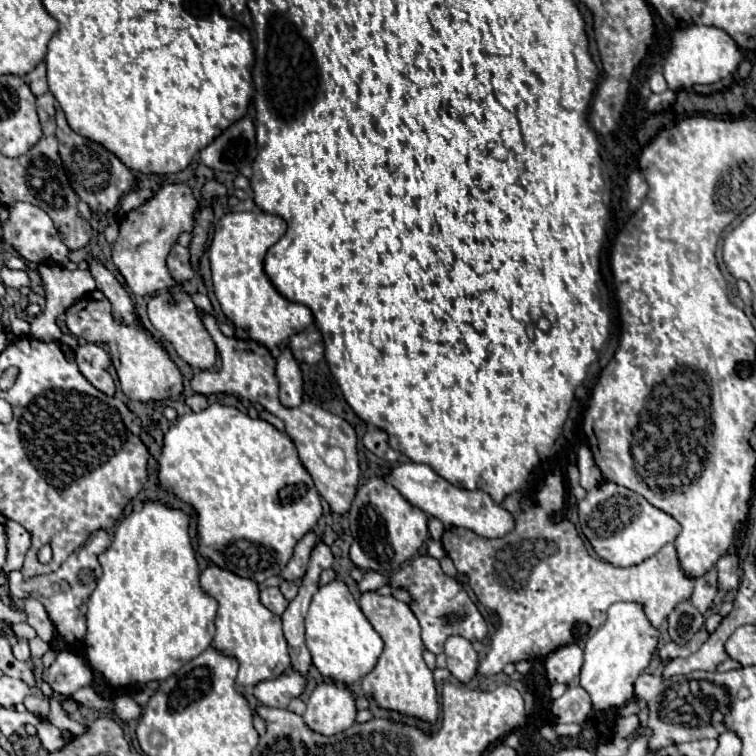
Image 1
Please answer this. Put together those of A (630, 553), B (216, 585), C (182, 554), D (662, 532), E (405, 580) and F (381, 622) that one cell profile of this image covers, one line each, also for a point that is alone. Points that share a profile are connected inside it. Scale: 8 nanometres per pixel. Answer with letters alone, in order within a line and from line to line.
A D
B
C
E
F

